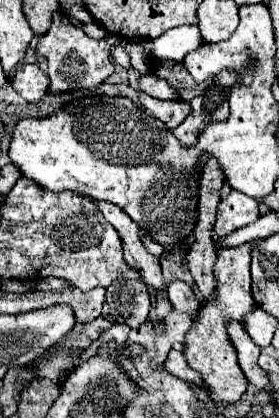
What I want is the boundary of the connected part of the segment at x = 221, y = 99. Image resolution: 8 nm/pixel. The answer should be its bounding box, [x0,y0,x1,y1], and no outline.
[172,71,236,147]

